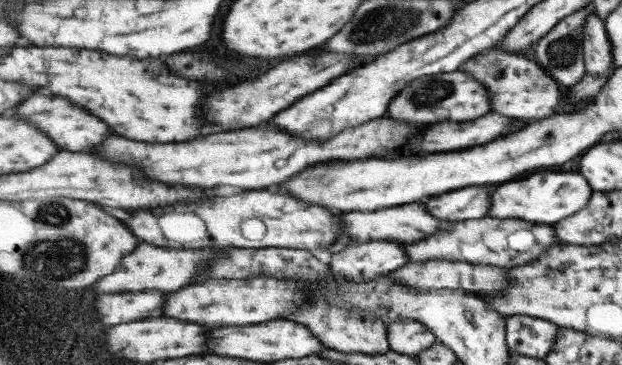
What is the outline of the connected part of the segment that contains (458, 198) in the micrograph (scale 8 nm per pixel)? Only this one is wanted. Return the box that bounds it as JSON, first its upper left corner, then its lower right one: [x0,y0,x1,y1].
[425,186,491,220]

